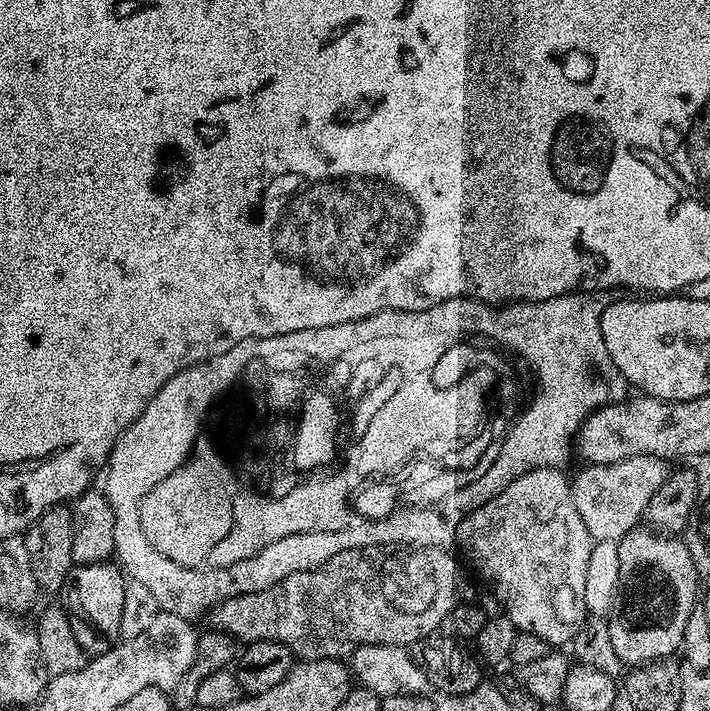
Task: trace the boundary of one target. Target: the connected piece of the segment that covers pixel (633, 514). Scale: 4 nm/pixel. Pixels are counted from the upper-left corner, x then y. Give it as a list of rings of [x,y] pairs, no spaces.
[[[631,456],[622,462],[590,464],[581,469],[570,480],[574,506],[593,541],[617,542],[644,520],[644,511],[650,498],[654,498],[654,490],[662,486],[670,471],[669,465],[659,456]]]

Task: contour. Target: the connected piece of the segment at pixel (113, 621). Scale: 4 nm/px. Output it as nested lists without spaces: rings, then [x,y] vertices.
[[[115,563],[78,564],[66,578],[58,593],[59,603],[68,615],[70,627],[78,645],[88,654],[109,652],[112,645],[121,639],[122,594],[126,577]]]

